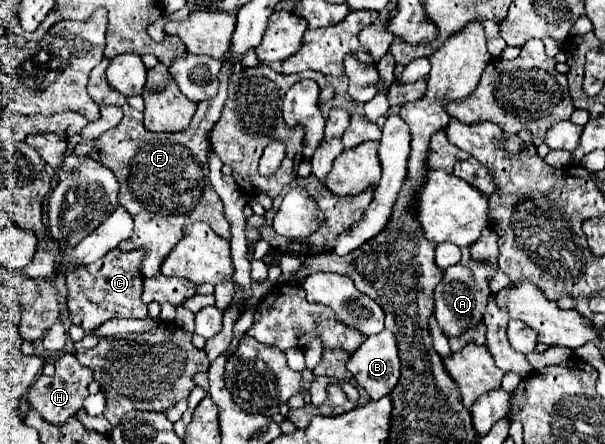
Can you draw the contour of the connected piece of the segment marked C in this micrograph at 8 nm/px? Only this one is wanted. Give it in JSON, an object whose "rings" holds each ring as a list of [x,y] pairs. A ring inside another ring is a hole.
{"rings":[[[109,250],[101,260],[81,266],[77,270],[65,270],[59,268],[61,274],[67,278],[67,308],[69,318],[73,324],[81,326],[85,334],[101,326],[103,322],[111,318],[145,318],[147,316],[147,304],[141,300],[143,292],[143,276],[139,272],[139,264],[145,252],[121,252],[121,250]]]}

